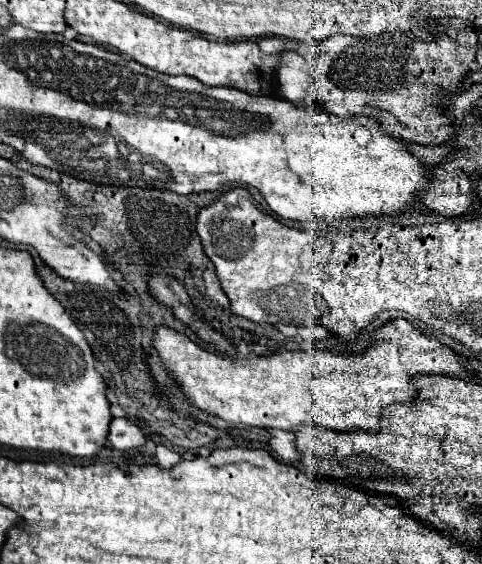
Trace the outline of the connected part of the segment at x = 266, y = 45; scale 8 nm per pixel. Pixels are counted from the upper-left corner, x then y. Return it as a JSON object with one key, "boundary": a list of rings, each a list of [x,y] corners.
{"boundary":[[[270,35],[269,37],[261,38],[257,43],[260,49],[267,54],[285,51],[285,39],[276,36]]]}

